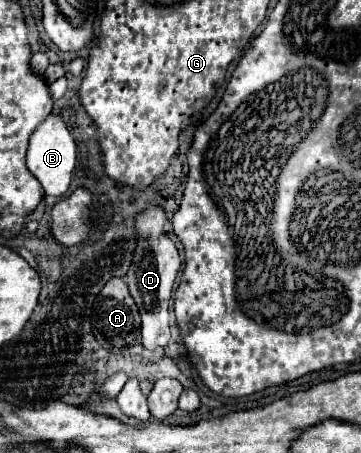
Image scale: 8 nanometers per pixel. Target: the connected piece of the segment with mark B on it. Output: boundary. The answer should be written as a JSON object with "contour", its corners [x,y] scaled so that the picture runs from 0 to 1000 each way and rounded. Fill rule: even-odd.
{"contour":[[[139,254],[89,294],[72,355],[78,355],[78,373],[89,377],[89,386],[116,404],[127,430],[155,430],[161,435],[161,430],[177,430],[188,422],[199,377],[211,369],[211,316],[205,316],[194,289],[183,285],[177,267],[161,254]]]}

